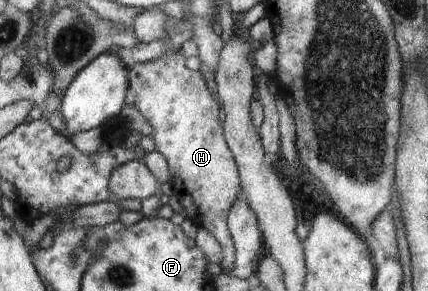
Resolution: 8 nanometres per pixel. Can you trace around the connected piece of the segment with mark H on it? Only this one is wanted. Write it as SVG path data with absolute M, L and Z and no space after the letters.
M169 50L156 60L136 62L127 72L129 88L135 91L136 108L153 126L155 134L151 137L154 139L156 151L165 156L171 175L182 181L184 201L186 202L186 197L195 197L193 201L197 209L191 209L188 205L183 207L186 217L193 223L199 223L199 227L205 228L219 242L222 260L218 269L230 272L235 267L236 249L228 228L228 213L241 192L238 167L224 138L222 122L219 120L219 100L209 92L200 71L187 68L185 59L179 50Z

